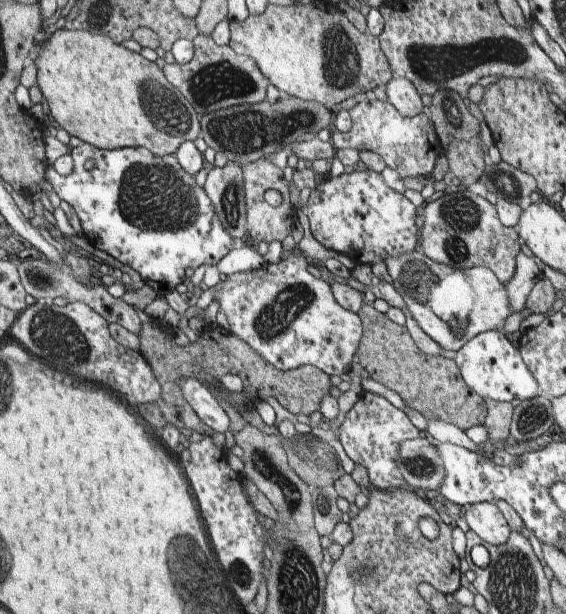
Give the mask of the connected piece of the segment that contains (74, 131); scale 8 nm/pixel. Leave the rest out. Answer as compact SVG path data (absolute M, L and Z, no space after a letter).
M57 29L53 31L50 38L46 39L40 44L41 48L38 57L34 64L37 68L37 86L40 88L48 108L50 109L50 118L58 122L58 124L70 134L70 136L77 136L85 143L94 145L99 149L115 149L122 147L144 147L150 149L159 157L167 154L175 154L178 147L186 141L194 141L201 132L201 124L199 123L198 114L194 114L190 108L189 102L182 96L180 90L176 88L166 78L165 73L160 69L155 62L146 59L140 53L136 53L124 47L121 43L113 40L110 35L106 33L93 33L78 29Z

